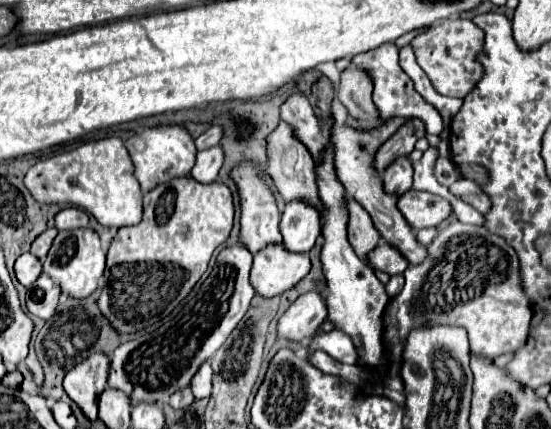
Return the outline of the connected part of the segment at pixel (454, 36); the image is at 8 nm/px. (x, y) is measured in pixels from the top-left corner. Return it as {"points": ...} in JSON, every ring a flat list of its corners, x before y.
{"points":[[459,17,427,27,411,41,411,47,417,57,417,63,427,73,435,91,447,97,463,99,479,83,483,75,483,69,477,63,481,43,483,43,483,31,473,21]]}

